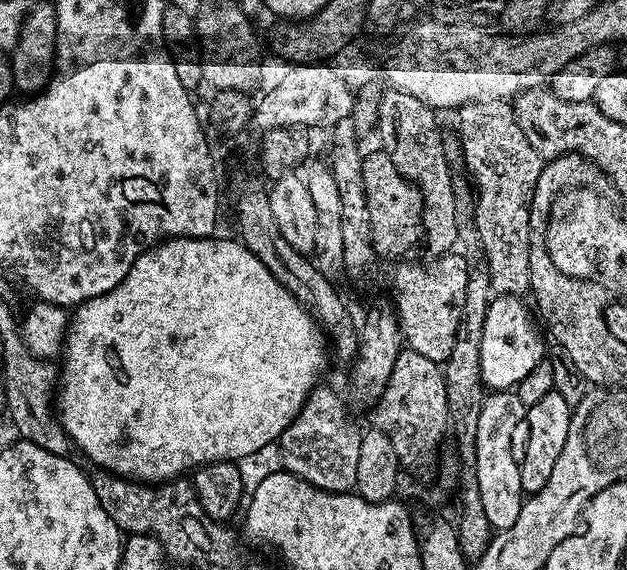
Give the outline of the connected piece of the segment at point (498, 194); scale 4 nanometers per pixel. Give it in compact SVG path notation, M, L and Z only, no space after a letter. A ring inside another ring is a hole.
M492 100L463 104L456 116L461 152L477 183L473 224L477 227L477 240L489 266L489 287L497 294L528 293L529 204L541 173L542 158L531 142L527 142L523 130L519 130L512 103Z

